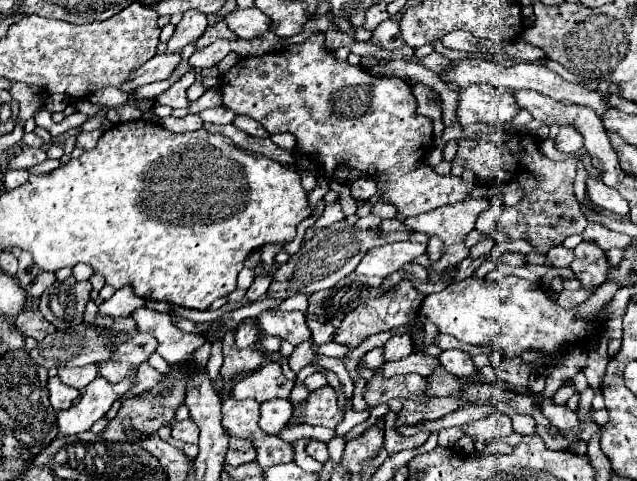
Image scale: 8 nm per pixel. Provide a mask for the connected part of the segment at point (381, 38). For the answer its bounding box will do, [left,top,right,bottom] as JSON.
[368,20,406,50]

